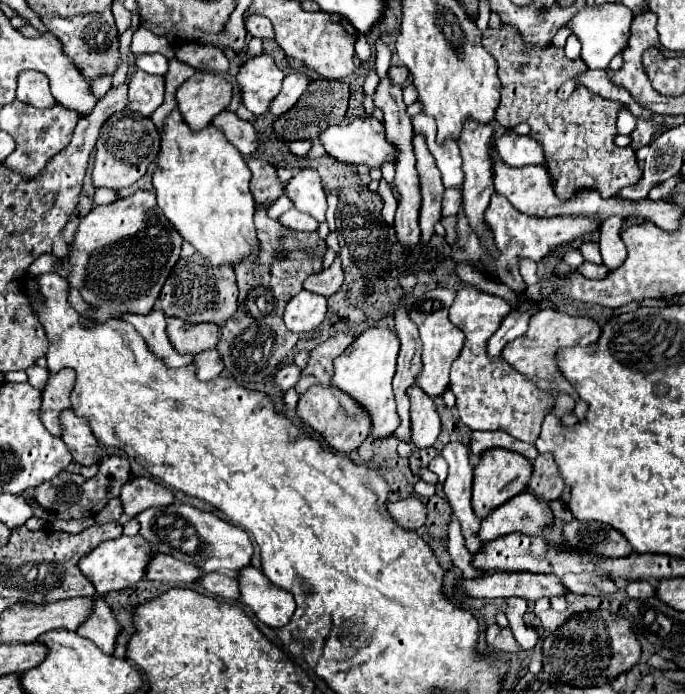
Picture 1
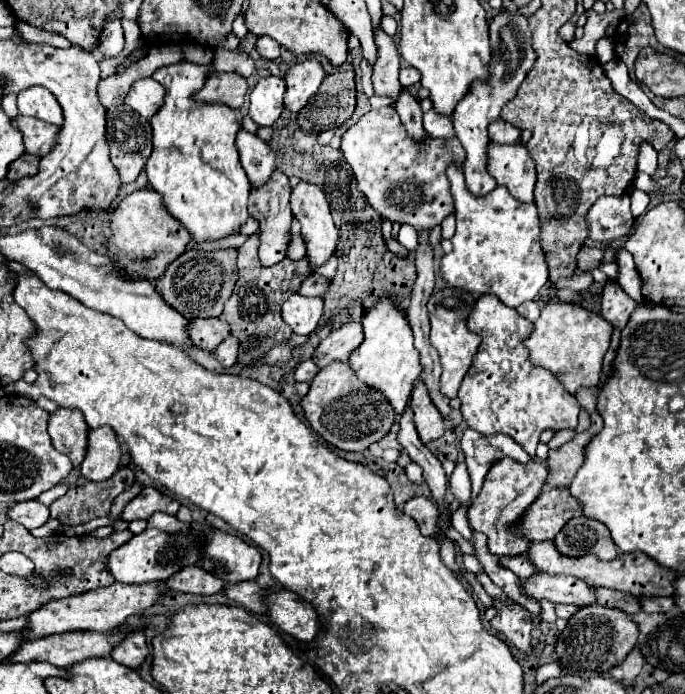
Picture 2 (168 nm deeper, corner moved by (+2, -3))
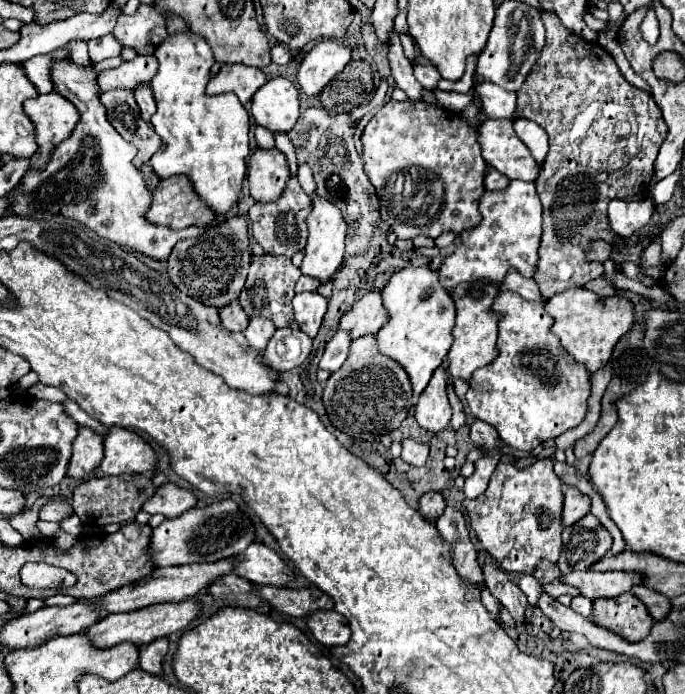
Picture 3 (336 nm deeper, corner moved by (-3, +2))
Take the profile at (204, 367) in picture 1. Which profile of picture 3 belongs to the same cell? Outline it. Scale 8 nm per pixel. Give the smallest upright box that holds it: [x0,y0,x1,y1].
[243,317,275,351]

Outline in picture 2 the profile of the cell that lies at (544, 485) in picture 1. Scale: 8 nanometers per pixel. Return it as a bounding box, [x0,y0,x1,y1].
[546,412,604,486]

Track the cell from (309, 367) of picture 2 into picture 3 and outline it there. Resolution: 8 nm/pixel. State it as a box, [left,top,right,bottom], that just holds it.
[319,331,351,373]

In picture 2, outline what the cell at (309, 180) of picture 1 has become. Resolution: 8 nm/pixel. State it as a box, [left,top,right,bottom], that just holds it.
[290,182,340,272]

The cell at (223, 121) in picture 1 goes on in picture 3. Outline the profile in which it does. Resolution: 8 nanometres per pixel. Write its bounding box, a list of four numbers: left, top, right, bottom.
[249,147,289,201]

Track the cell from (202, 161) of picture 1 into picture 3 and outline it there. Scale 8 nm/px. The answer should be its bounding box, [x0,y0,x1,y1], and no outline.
[149,33,249,215]

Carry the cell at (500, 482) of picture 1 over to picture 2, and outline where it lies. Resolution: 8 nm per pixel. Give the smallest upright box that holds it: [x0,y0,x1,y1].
[468,458,548,556]

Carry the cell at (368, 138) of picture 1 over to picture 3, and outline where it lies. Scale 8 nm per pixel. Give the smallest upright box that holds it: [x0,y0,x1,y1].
[361,101,487,239]

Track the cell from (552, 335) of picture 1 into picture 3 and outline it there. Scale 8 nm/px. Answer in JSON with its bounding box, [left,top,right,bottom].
[545,287,633,373]

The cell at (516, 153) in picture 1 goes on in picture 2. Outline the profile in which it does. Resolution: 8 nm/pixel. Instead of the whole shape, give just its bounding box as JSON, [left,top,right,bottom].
[488,118,520,144]

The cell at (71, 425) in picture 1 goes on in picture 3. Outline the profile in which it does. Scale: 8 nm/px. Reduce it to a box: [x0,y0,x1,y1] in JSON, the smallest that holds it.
[99,427,155,475]

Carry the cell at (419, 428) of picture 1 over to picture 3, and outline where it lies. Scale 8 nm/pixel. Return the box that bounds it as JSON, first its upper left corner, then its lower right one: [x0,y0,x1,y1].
[415,367,451,433]

